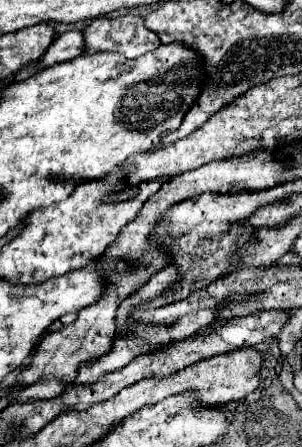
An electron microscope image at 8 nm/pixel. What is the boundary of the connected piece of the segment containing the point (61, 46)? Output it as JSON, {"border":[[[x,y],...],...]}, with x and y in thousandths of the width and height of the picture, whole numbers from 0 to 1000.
{"border":[[[235,67],[235,72],[215,72],[202,76],[175,103],[156,112],[156,121],[116,143],[116,148],[89,148],[76,152],[56,174],[89,174],[96,166],[116,166],[156,148],[175,148],[175,143],[195,143],[195,139],[222,139],[222,134],[242,134],[255,125],[268,125],[281,112],[281,94],[275,94],[275,72],[268,67]]]}

